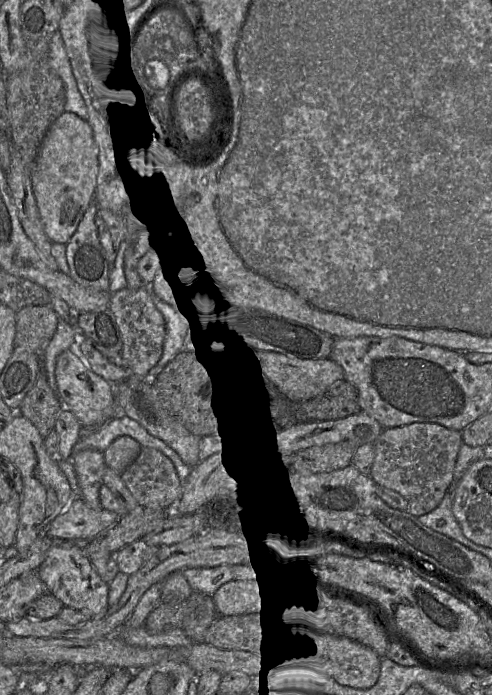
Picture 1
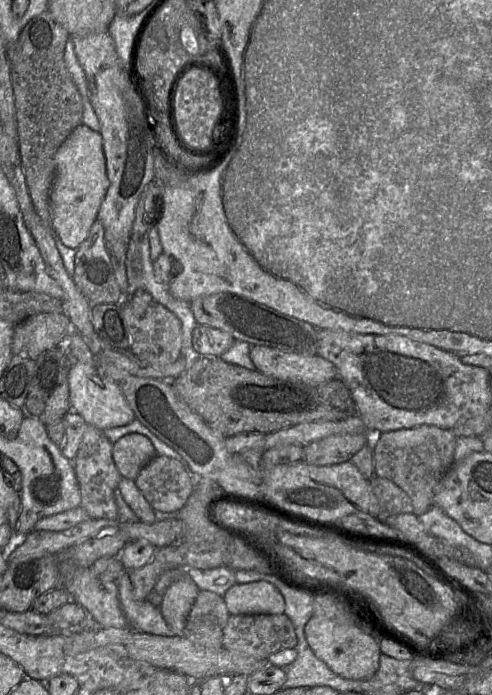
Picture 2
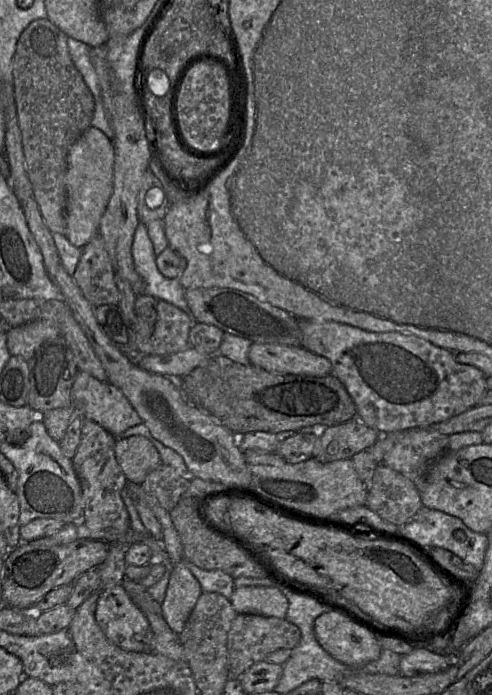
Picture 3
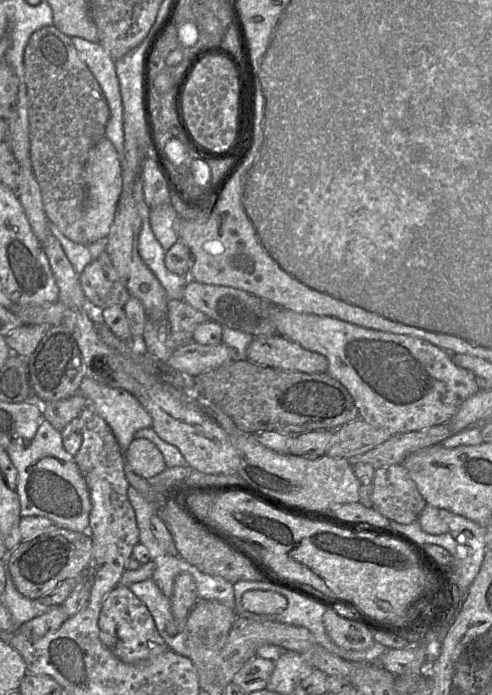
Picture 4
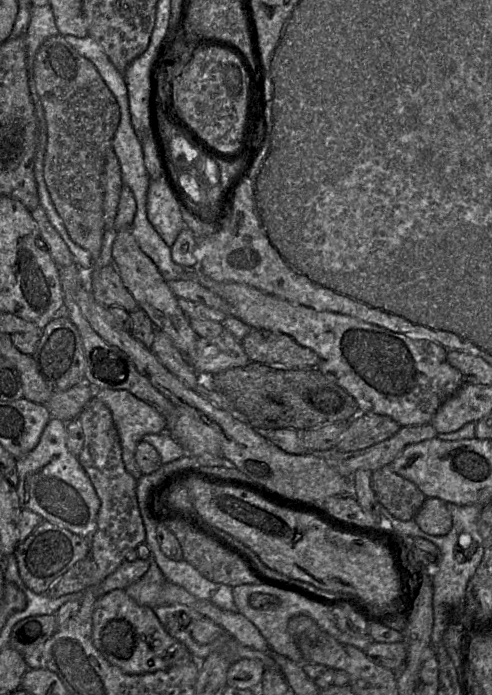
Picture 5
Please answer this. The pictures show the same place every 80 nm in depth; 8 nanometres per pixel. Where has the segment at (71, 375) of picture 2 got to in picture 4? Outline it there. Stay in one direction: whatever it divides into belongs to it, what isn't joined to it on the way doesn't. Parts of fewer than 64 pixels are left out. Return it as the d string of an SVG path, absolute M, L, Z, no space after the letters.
M84 377L78 392L110 426L123 454L138 430L152 427L150 414L134 395L122 388L111 388Z

